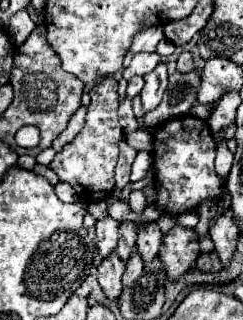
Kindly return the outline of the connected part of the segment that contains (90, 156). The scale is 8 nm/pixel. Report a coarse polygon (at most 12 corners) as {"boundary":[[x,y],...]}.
{"boundary":[[117,80],[93,86],[83,130],[49,168],[85,202],[107,200],[123,130]]}

